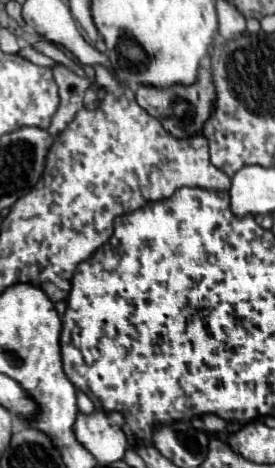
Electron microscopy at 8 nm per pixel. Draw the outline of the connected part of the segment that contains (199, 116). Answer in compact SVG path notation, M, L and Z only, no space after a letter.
M204 68L198 70L198 78L192 86L168 86L168 90L156 90L154 86L138 86L138 90L136 90L138 104L150 116L158 118L162 122L162 126L176 138L188 138L188 136L202 132L204 122L210 118L214 98L216 98L216 92L214 92L212 76Z

